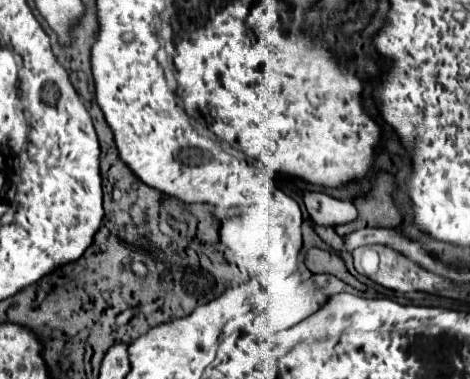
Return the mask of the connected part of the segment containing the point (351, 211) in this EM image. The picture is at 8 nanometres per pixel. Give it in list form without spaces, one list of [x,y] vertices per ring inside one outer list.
[[[307,192],[303,198],[311,220],[317,224],[337,226],[357,218],[355,206],[347,200],[337,200],[325,192]]]

